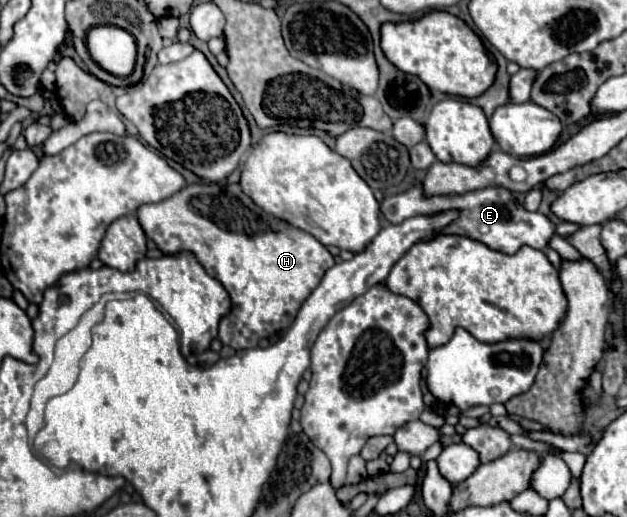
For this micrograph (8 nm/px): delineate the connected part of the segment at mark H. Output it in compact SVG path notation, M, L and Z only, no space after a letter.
M221 183L187 185L177 195L171 195L161 203L141 205L137 209L137 219L147 237L151 237L163 253L171 255L181 249L193 251L201 261L201 265L205 267L205 271L209 271L209 275L213 275L213 279L217 279L225 287L225 291L231 297L231 313L221 319L219 339L223 345L229 345L233 349L257 347L263 335L271 335L273 329L271 321L274 318L279 321L284 321L285 317L295 319L301 303L321 283L325 271L335 265L333 255L327 251L325 245L321 245L313 235L295 229L289 223L261 211L241 191L239 185L221 185Z

